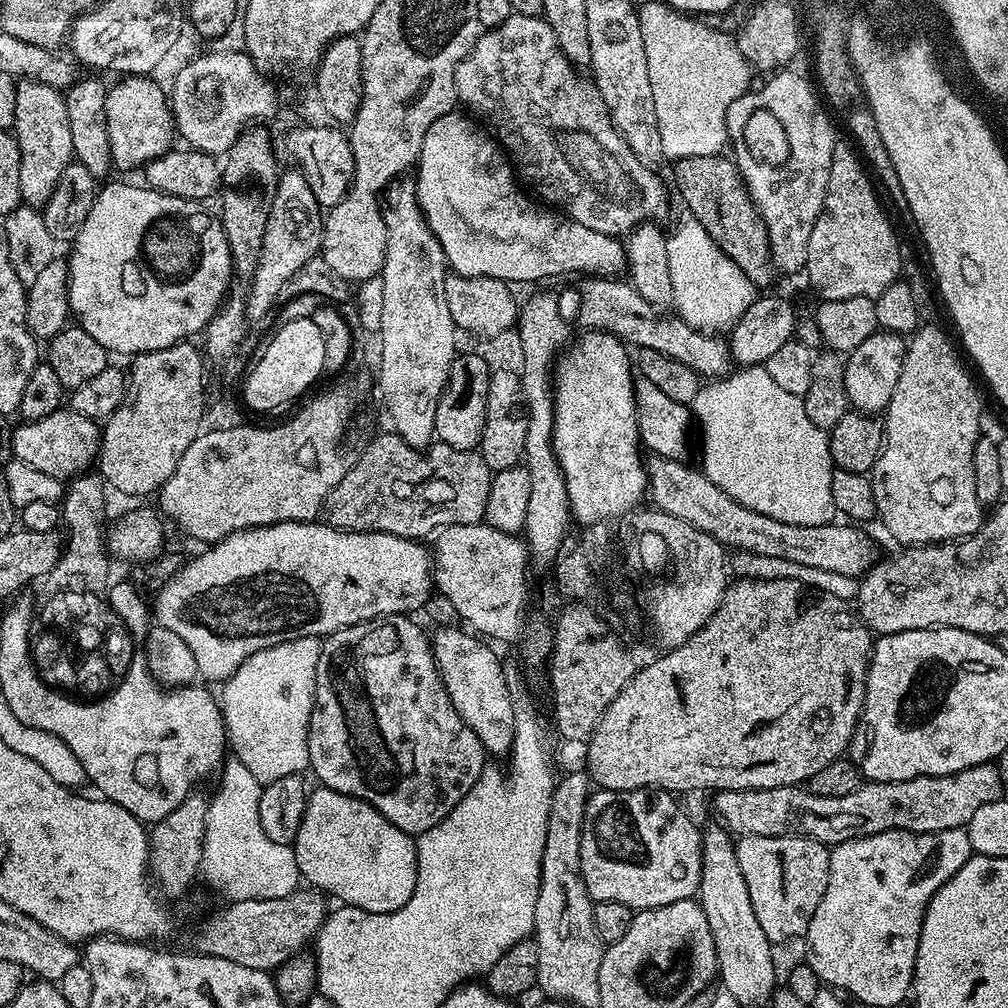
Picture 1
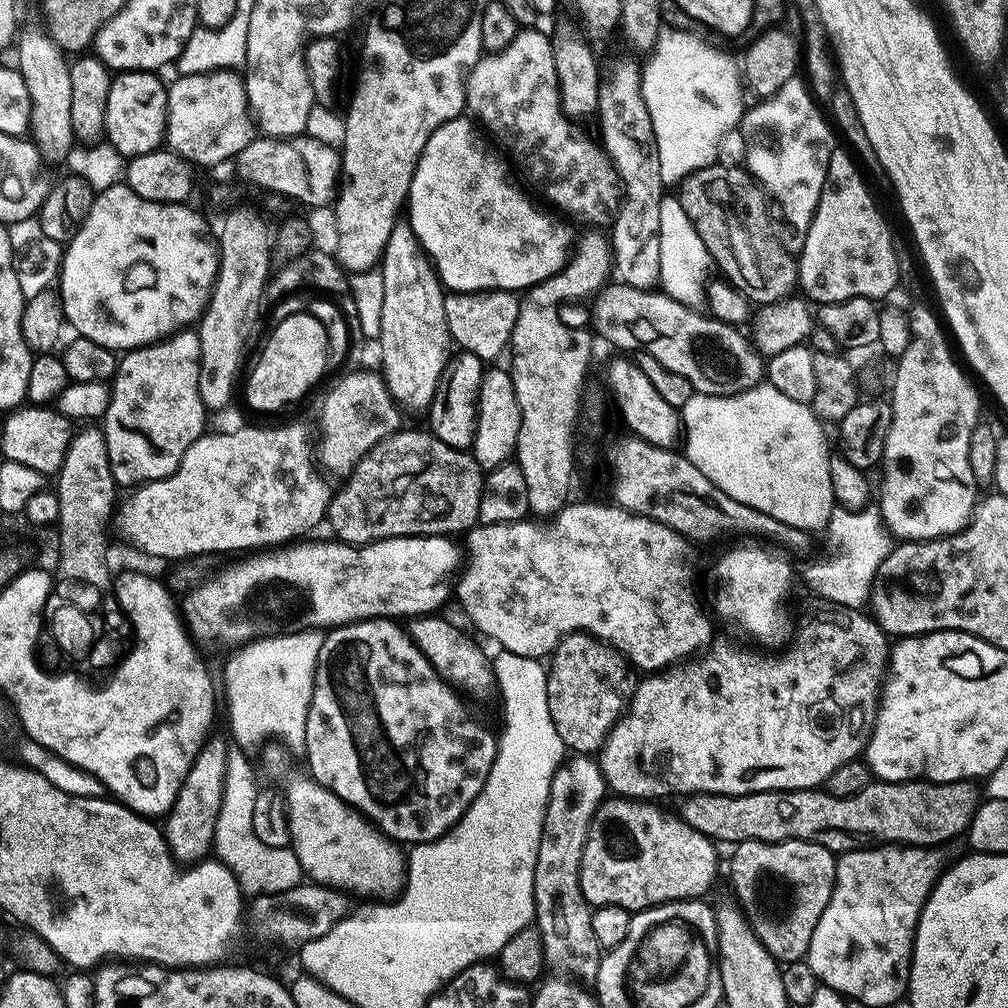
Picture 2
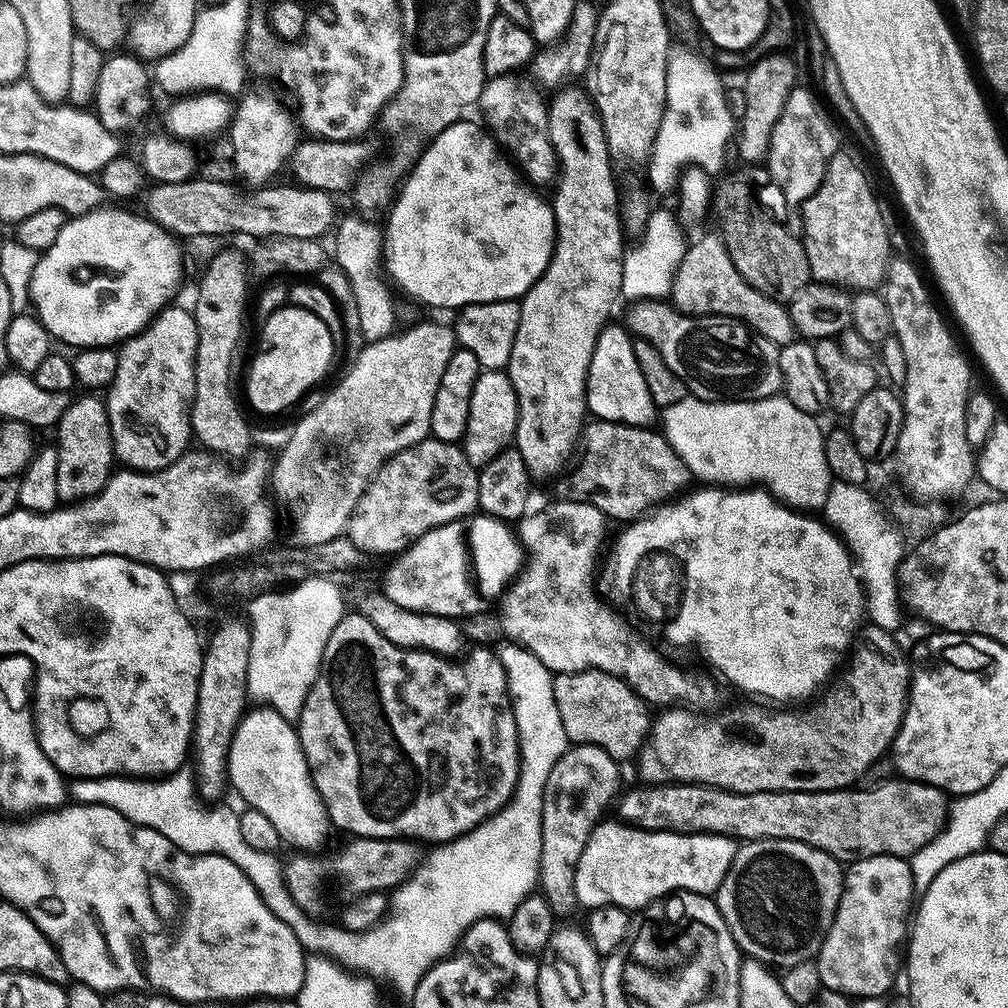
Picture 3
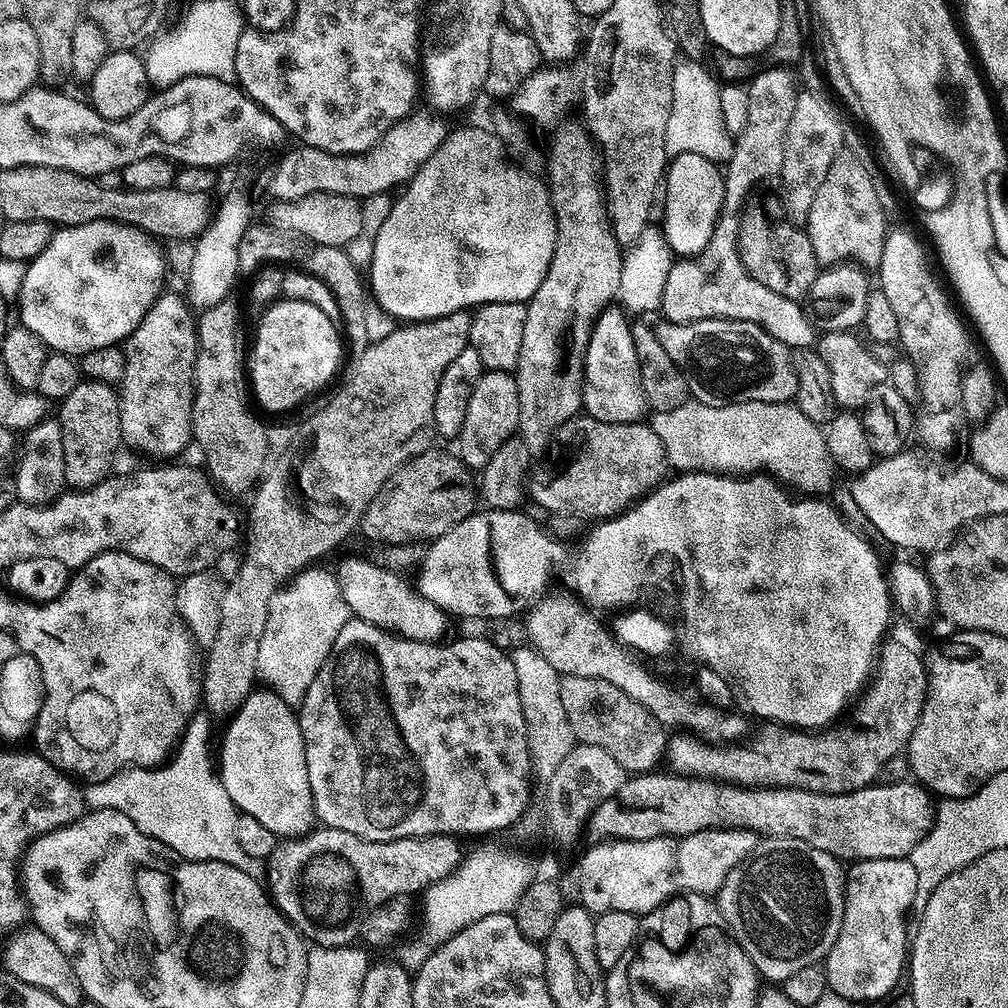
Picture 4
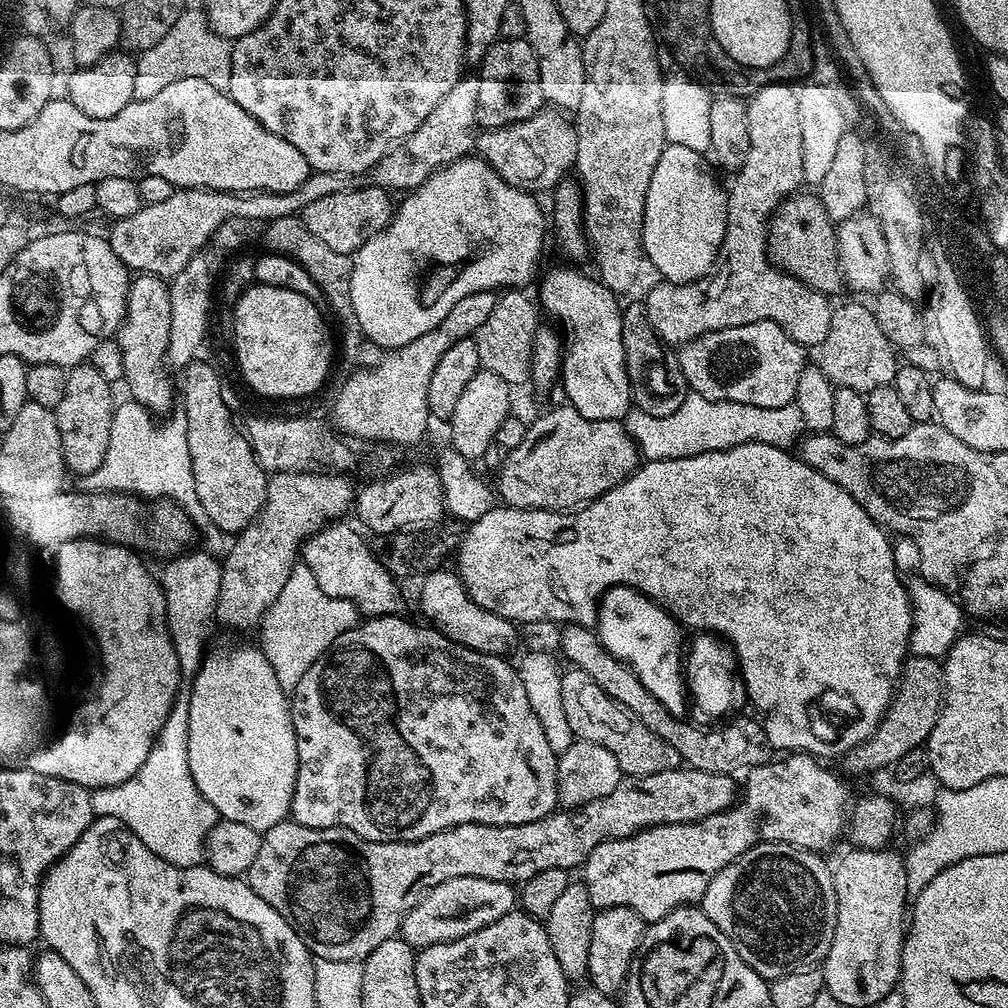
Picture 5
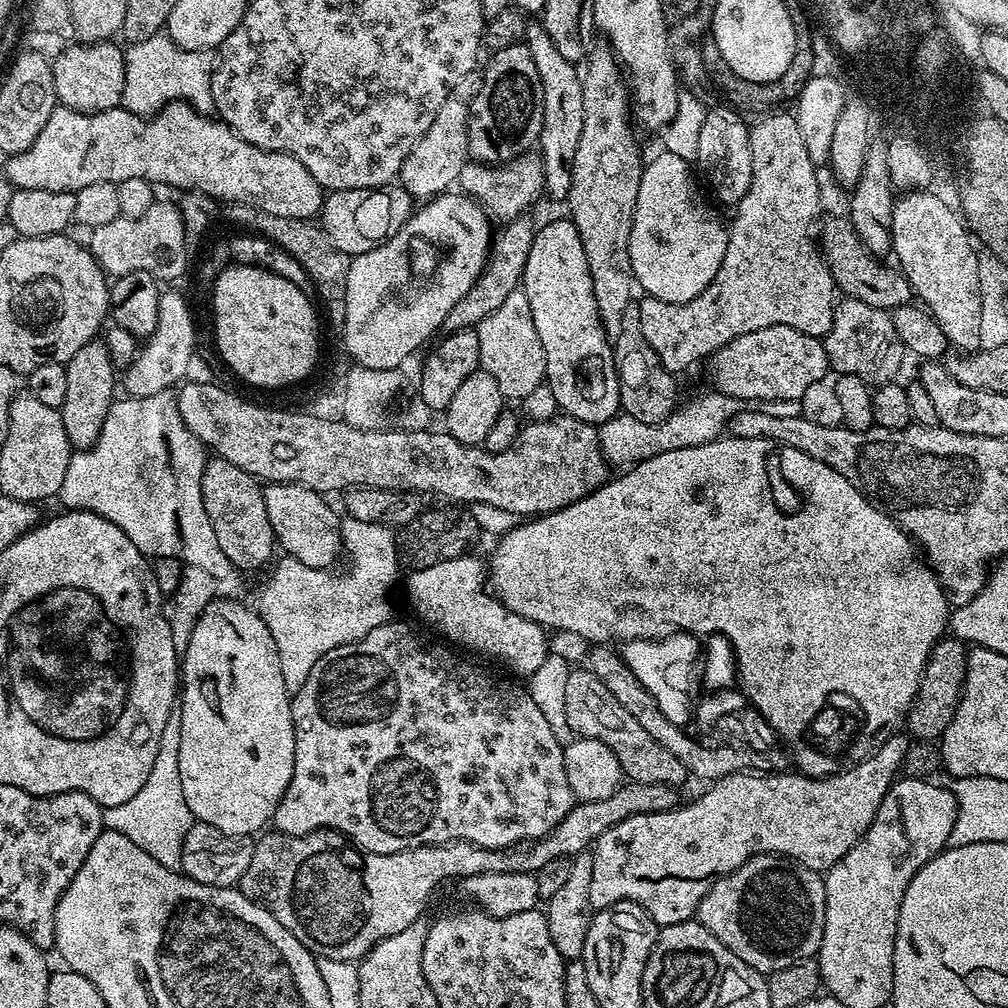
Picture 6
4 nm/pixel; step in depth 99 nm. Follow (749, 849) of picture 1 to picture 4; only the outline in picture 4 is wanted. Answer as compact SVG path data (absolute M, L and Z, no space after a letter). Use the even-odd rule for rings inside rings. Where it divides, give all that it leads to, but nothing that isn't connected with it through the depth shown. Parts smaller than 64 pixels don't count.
M769 836L761 839L745 860L739 860L720 883L720 891L715 893L714 903L724 920L729 936L739 944L744 953L753 958L761 952L772 960L784 964L760 964L759 975L768 982L783 982L794 974L796 968L811 968L819 965L827 957L838 936L842 914L844 913L845 869L841 861L829 852L818 850L798 838Z

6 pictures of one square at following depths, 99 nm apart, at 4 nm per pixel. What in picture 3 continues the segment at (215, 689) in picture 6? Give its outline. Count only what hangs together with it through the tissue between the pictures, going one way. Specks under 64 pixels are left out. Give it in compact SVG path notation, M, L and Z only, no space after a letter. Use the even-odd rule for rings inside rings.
M253 707L240 721L234 734L234 742L228 755L228 778L234 792L236 788L237 794L245 800L243 803L247 807L262 810L262 814L270 818L270 823L278 829L280 839L285 845L293 844L296 850L323 849L320 847L327 842L330 830L327 808L315 788L300 744L297 725L293 721L282 718L282 714L278 714L272 708Z

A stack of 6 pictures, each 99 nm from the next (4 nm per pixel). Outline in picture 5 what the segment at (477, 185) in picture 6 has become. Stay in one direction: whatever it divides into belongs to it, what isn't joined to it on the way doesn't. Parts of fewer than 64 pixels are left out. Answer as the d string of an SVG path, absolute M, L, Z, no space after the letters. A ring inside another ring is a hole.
M543 108L522 122L483 129L475 139L475 151L507 184L533 194L540 193L540 190L551 191L565 179L577 158L576 128L563 116L557 109Z

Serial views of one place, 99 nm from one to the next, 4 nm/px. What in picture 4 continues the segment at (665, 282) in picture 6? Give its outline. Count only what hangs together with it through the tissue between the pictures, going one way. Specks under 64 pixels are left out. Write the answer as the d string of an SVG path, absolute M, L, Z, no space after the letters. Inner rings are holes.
M678 154L667 161L662 181L662 200L664 196L664 224L662 231L668 249L680 258L697 256L706 250L706 242L714 234L716 220L720 216L720 208L724 204L724 173L721 165L715 160L702 158L700 154Z

